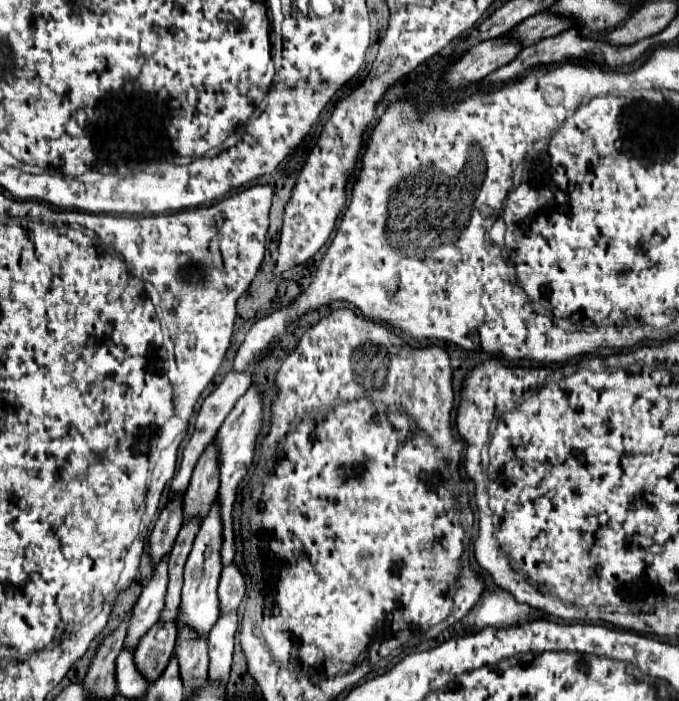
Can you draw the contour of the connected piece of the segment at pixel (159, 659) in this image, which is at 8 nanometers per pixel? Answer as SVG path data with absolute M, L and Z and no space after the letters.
M159 620L149 628L149 632L141 638L141 644L135 652L135 664L143 676L147 676L151 682L159 678L159 674L165 670L173 648L175 648L175 622L163 622Z

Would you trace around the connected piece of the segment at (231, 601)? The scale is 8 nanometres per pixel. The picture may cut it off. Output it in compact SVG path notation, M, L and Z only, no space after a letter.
M227 564L223 568L221 574L221 582L219 582L219 606L221 606L221 614L237 610L241 600L245 596L245 576L239 570L239 566Z

